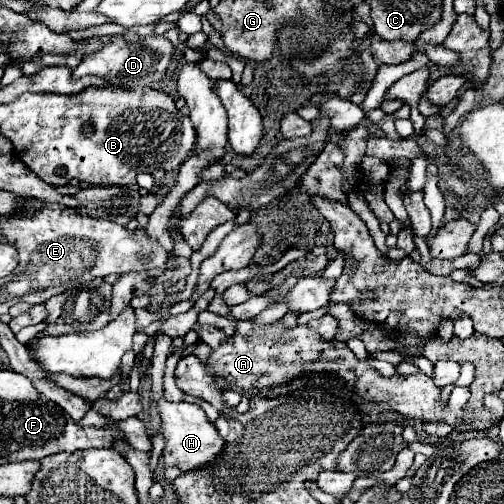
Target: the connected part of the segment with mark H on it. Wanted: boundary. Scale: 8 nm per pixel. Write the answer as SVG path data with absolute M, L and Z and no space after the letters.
M159 399L157 411L159 411L159 419L161 419L159 431L165 439L165 449L163 449L161 459L167 467L177 465L181 471L197 469L197 467L211 463L211 459L215 459L221 453L223 439L217 435L217 429L213 427L213 423L207 421L201 407L197 407L193 403L185 403L185 401L169 403L167 399Z

